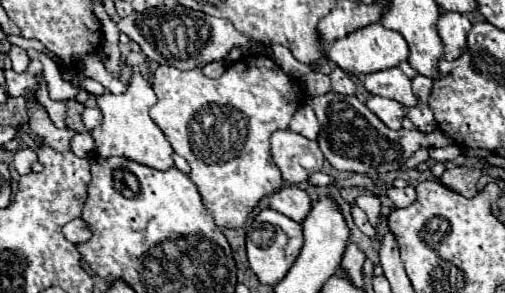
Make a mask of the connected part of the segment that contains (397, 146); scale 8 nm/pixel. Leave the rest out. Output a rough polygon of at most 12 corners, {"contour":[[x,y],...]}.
{"contour":[[308,97],[332,167],[398,171],[440,129],[388,129],[358,97]]}

